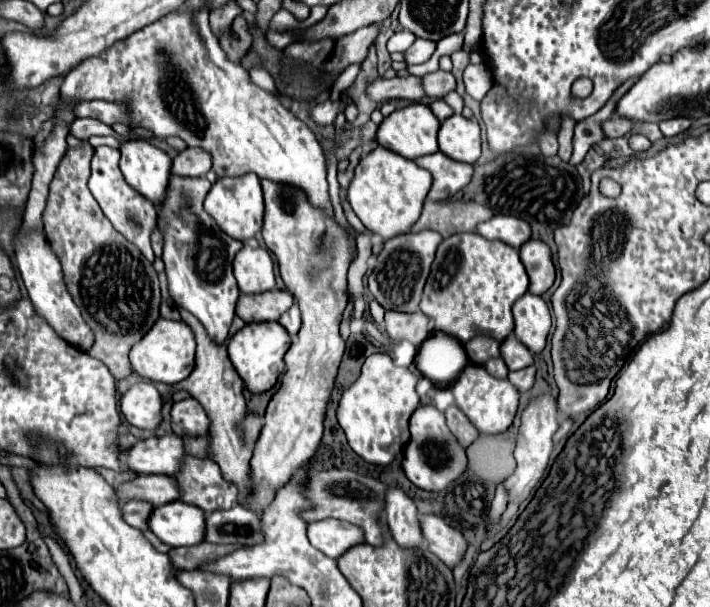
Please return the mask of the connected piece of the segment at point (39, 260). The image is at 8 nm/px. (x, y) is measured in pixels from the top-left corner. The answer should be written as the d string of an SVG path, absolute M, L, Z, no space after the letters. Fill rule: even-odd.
M16 234L16 262L18 262L18 270L22 274L24 286L28 290L28 296L30 296L36 312L58 334L62 334L62 338L66 338L66 342L70 342L72 346L76 346L80 350L88 350L94 342L92 330L82 320L78 306L72 302L72 296L66 290L66 284L62 280L60 262L58 262L56 254L52 252L46 236L44 234L30 234L30 238L28 238L28 236L22 236L22 234Z

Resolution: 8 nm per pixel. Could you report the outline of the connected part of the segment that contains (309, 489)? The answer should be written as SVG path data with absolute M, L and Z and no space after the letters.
M322 470L316 474L308 474L308 480L302 488L304 498L310 502L310 508L300 512L300 516L306 522L314 520L326 520L326 518L336 518L342 522L350 522L354 526L360 526L364 530L364 540L372 546L382 544L382 530L378 526L378 518L384 512L384 492L386 486L374 478L362 476L352 470Z

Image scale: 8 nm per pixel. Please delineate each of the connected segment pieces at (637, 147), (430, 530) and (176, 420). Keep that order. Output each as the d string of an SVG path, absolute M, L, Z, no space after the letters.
M632 134L630 136L630 148L634 150L634 152L644 152L644 150L648 150L652 146L652 142L644 136L644 134Z
M422 514L420 526L430 552L436 554L444 564L454 568L466 552L464 536L458 530L450 528L446 522L442 522L442 518L438 518L436 514Z
M194 398L172 404L170 410L172 430L178 436L204 436L208 434L208 416Z

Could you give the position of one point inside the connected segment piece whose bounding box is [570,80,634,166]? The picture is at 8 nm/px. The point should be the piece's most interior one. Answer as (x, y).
(588, 132)

